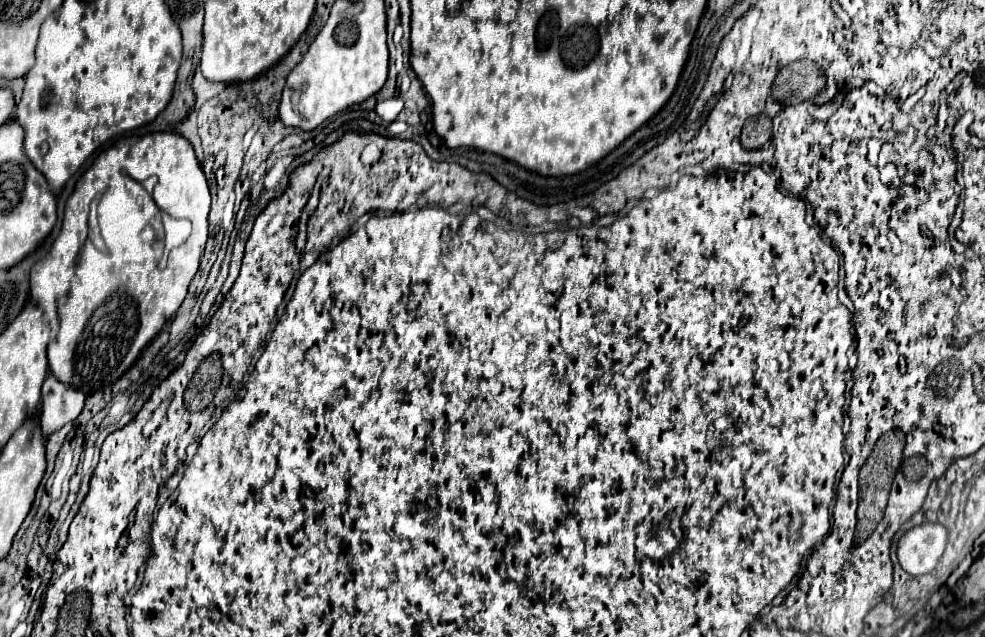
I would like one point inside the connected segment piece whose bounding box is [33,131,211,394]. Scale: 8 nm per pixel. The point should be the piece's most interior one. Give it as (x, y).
(109, 307)

